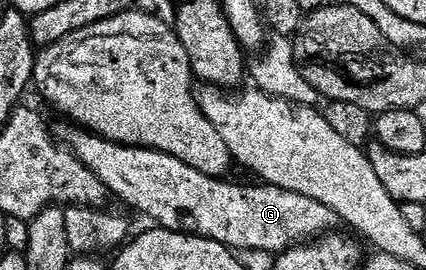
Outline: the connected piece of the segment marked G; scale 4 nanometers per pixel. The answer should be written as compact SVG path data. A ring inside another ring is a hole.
M60 122L64 124L55 125L54 135L61 144L65 144L70 151L72 151L78 158L78 162L82 162L82 166L86 166L86 170L94 170L94 174L98 174L98 178L105 186L107 186L109 193L113 197L116 196L120 200L125 200L130 207L136 212L141 212L144 216L149 216L159 227L169 228L171 232L181 231L187 226L193 236L205 236L214 242L224 244L227 248L235 250L237 253L245 254L244 252L272 252L271 254L279 254L285 252L286 249L299 246L313 238L319 238L325 234L331 233L333 230L339 229L342 222L334 214L334 210L330 210L330 206L322 206L322 202L314 202L314 198L306 198L306 194L294 194L294 190L282 190L273 184L266 184L263 182L252 182L256 184L231 184L228 178L208 177L186 162L180 161L178 158L159 152L156 148L133 148L131 144L115 144L114 141L106 139L104 136L97 136L96 133L88 131L86 128L81 128L71 122Z

